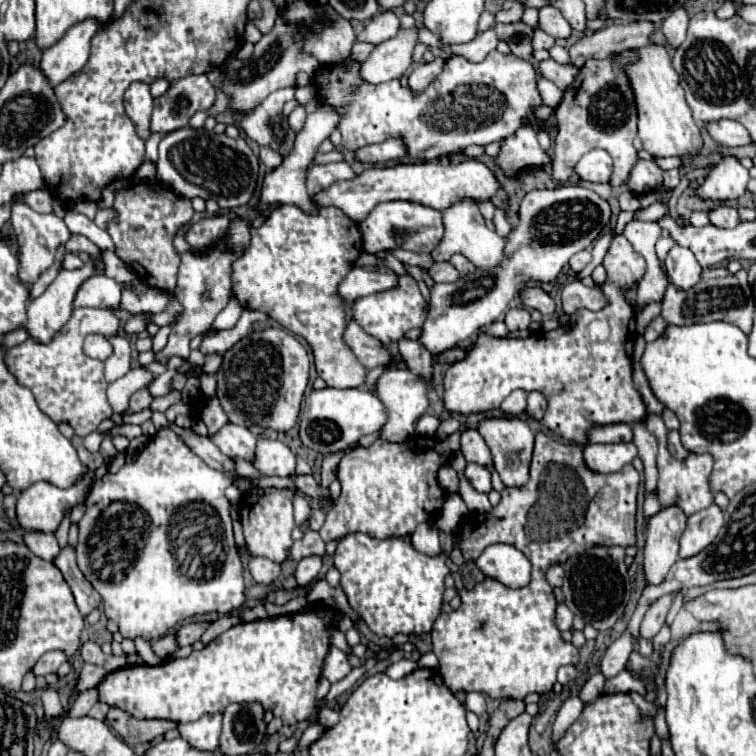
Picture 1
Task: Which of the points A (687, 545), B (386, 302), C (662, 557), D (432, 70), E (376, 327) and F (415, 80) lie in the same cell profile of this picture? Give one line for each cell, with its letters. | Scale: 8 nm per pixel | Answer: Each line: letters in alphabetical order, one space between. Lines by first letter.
A
B E
C
D F

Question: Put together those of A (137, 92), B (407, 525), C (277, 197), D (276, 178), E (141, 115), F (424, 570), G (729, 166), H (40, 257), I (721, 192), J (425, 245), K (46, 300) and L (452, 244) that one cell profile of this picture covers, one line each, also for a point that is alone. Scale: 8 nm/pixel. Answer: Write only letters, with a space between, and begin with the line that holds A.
A E
B
C D
F
G I
H
J
K
L

